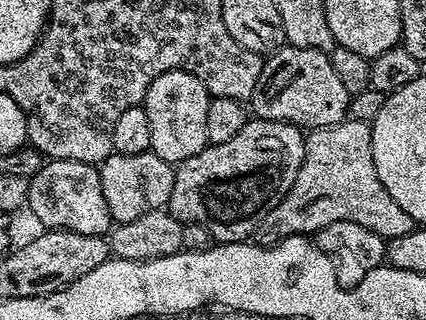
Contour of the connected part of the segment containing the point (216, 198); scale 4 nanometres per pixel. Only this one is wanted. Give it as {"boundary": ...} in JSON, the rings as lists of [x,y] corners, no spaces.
{"boundary":[[[267,118],[247,120],[244,128],[228,140],[228,144],[207,144],[200,153],[188,160],[177,163],[172,184],[172,196],[168,209],[176,220],[183,224],[195,222],[204,224],[208,232],[222,244],[238,244],[246,238],[258,225],[263,225],[269,215],[271,206],[290,190],[291,179],[296,169],[296,159],[304,146],[304,134],[301,129],[287,122],[273,122]]]}

